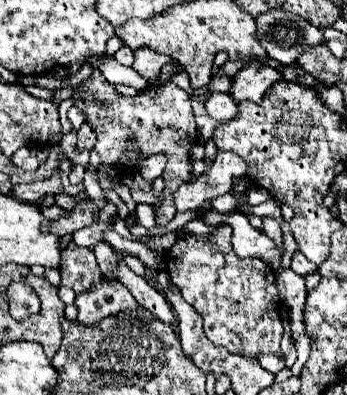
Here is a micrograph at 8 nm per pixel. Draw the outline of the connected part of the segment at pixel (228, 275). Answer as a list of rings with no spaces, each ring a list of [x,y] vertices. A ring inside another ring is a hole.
[[[216,225],[210,235],[180,235],[166,255],[168,275],[182,297],[202,315],[206,337],[234,355],[258,359],[262,353],[280,355],[282,319],[276,279],[258,257],[241,259],[230,245],[230,227]]]

